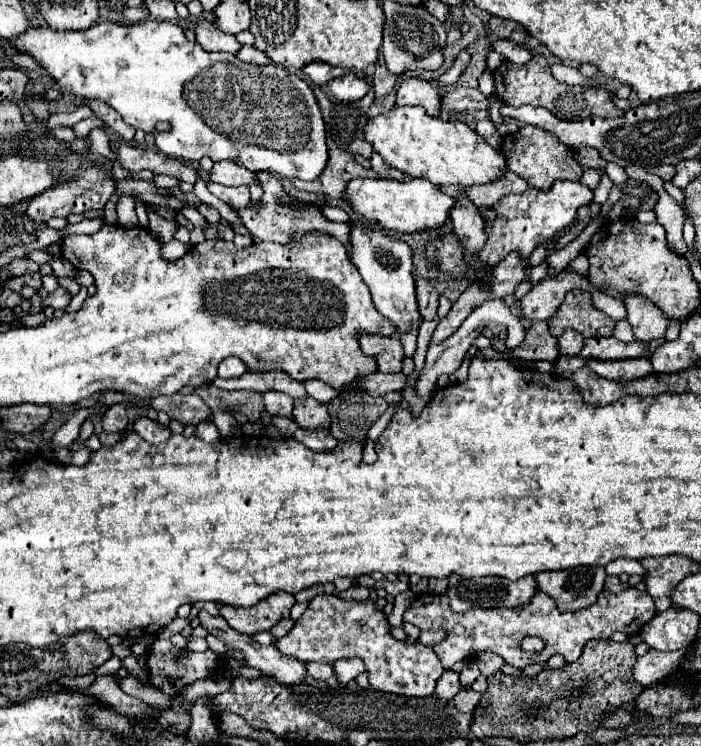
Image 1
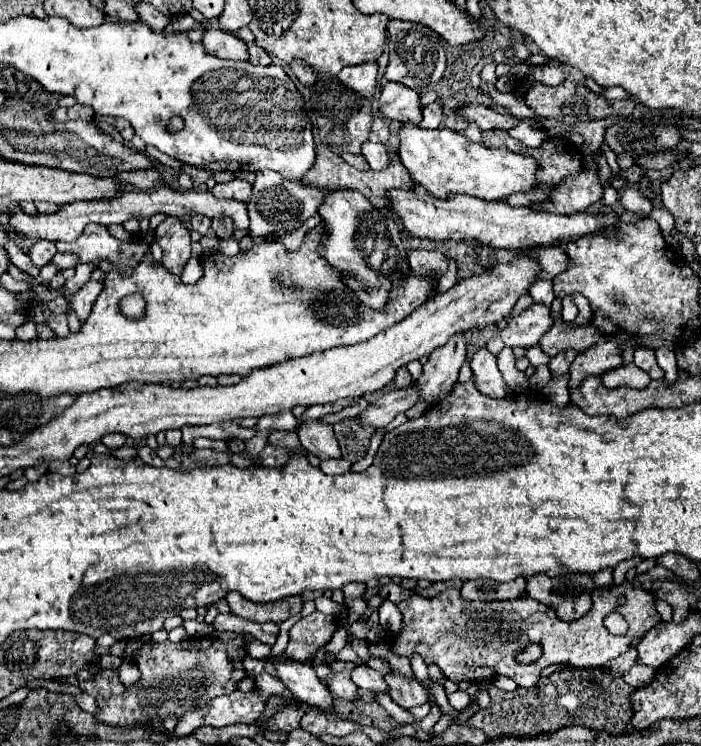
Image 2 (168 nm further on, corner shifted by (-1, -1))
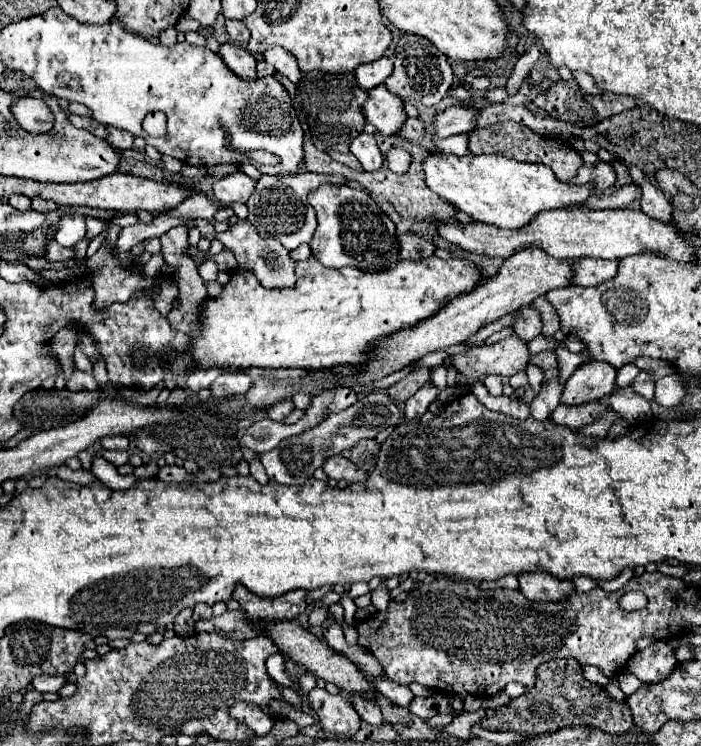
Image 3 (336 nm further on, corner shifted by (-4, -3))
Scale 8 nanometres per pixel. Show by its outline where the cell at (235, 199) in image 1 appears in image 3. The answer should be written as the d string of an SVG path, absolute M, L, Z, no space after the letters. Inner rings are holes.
M235 172L235 174L229 174L229 176L215 182L213 194L223 204L247 202L253 188L255 188L255 182L249 176L245 176L243 172Z

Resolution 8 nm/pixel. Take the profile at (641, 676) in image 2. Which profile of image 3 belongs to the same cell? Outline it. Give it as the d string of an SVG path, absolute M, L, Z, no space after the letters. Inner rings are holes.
M621 672L621 674L617 674L617 680L619 680L619 688L625 692L625 696L631 696L639 686L641 686L641 682L639 682L639 678L635 678L631 672Z

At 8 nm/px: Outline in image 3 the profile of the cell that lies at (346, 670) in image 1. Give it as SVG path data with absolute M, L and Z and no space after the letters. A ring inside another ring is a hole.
M375 676L371 682L375 686L375 692L379 692L381 696L385 696L389 702L393 702L397 706L407 706L413 698L413 694L407 686L399 686L399 684L395 684L383 676Z

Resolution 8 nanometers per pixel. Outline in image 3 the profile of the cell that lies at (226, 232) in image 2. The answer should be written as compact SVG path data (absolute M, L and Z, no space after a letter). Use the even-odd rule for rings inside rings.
M237 220L225 232L219 232L217 240L227 250L233 252L239 266L247 266L247 270L253 270L253 274L259 278L259 282L263 282L263 286L275 288L275 286L295 284L295 262L289 258L289 250L281 246L281 242L275 242L271 238L261 238L249 220Z

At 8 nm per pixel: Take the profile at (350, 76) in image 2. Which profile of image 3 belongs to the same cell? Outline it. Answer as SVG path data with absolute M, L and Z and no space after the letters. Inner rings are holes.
M383 56L375 62L369 62L369 64L361 64L357 66L355 70L355 78L359 82L359 86L369 92L371 88L383 84L387 80L387 76L391 74L393 70L393 58L391 56Z

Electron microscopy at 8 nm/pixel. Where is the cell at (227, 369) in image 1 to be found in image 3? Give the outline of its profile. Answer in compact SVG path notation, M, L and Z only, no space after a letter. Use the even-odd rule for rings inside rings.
M225 372L211 384L209 390L215 396L245 394L251 388L251 384L253 384L253 378L247 372Z

